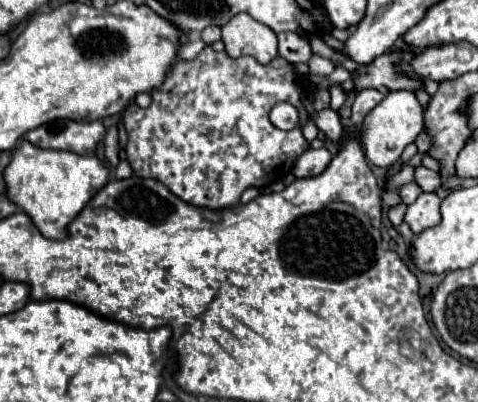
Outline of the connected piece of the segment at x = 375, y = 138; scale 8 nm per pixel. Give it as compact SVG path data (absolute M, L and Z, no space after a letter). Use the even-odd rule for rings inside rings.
M391 91L385 95L385 99L373 107L363 123L361 123L361 143L365 147L367 161L375 167L389 169L403 153L403 149L415 141L419 131L423 129L423 107L415 99L415 93L411 91Z

